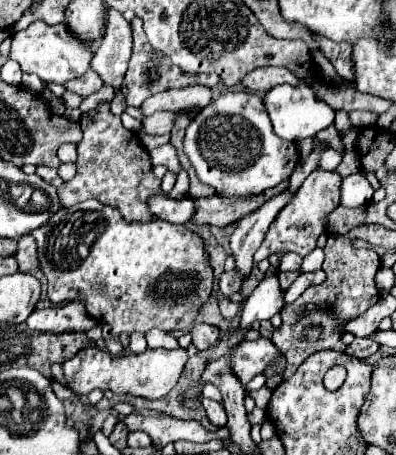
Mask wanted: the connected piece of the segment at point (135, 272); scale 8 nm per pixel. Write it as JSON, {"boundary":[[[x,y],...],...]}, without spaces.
{"boundary":[[[85,200],[71,208],[61,208],[45,226],[33,230],[33,238],[39,248],[41,270],[45,272],[49,286],[47,296],[53,304],[63,302],[83,302],[91,318],[111,326],[111,340],[107,340],[107,350],[111,356],[121,354],[119,334],[121,332],[141,332],[147,334],[151,328],[165,332],[177,332],[189,328],[201,308],[209,302],[213,292],[215,274],[207,264],[209,252],[199,234],[185,226],[171,224],[167,220],[153,222],[127,222],[121,212],[113,206],[105,206],[99,200]]]}

